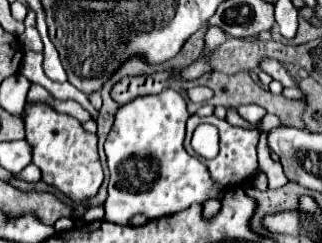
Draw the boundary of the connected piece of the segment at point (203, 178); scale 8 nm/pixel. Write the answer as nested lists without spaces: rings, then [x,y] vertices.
[[[169,88],[155,96],[139,96],[117,110],[115,124],[105,142],[105,154],[107,154],[109,172],[111,172],[109,196],[103,204],[107,222],[129,224],[131,218],[135,216],[147,216],[147,218],[171,216],[175,212],[189,208],[195,202],[203,204],[209,198],[223,198],[223,188],[219,188],[217,184],[211,184],[207,168],[197,158],[189,156],[183,148],[187,118],[189,118],[189,112],[185,108],[185,100],[181,98],[179,92]]]

